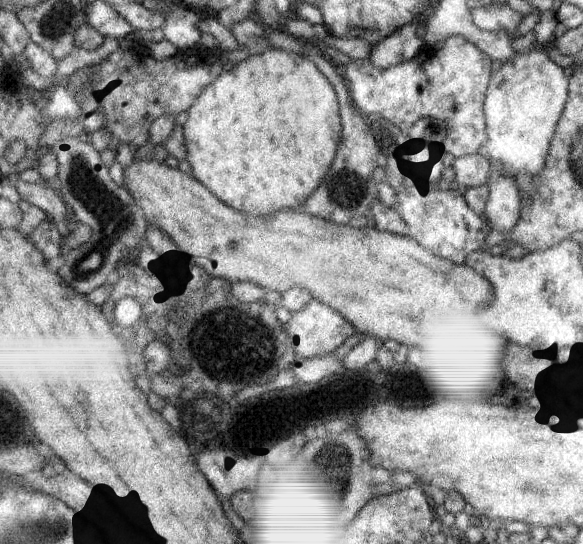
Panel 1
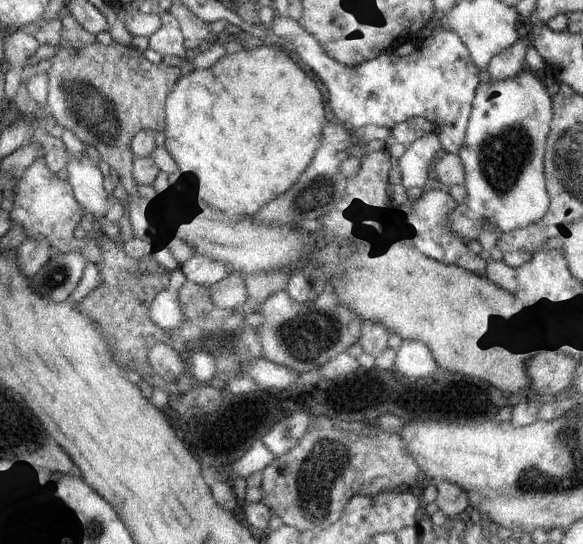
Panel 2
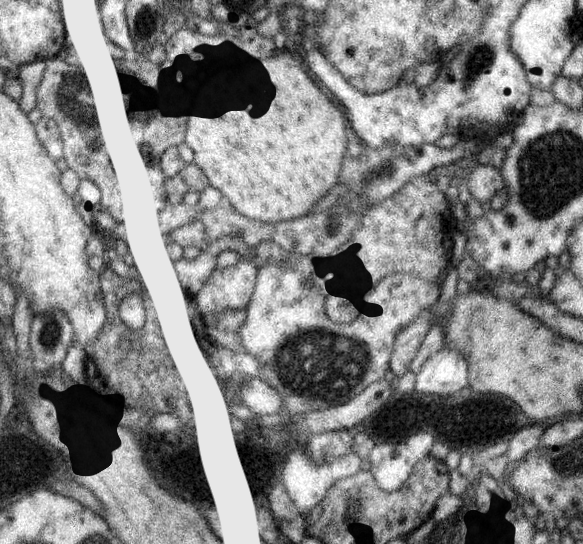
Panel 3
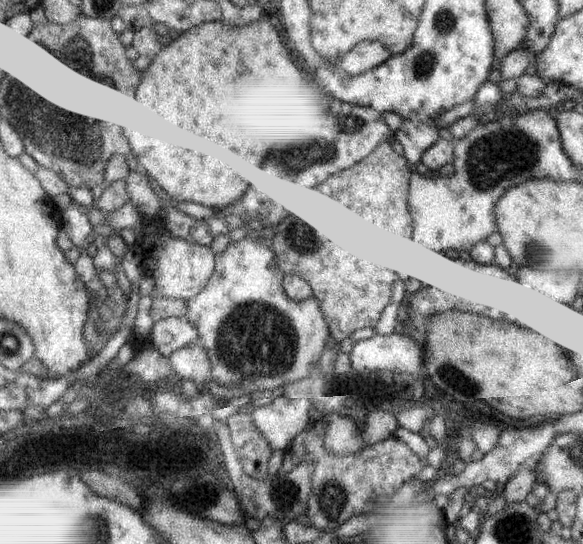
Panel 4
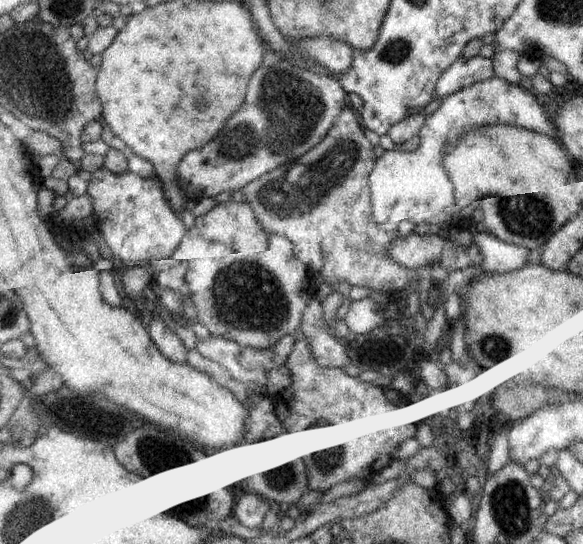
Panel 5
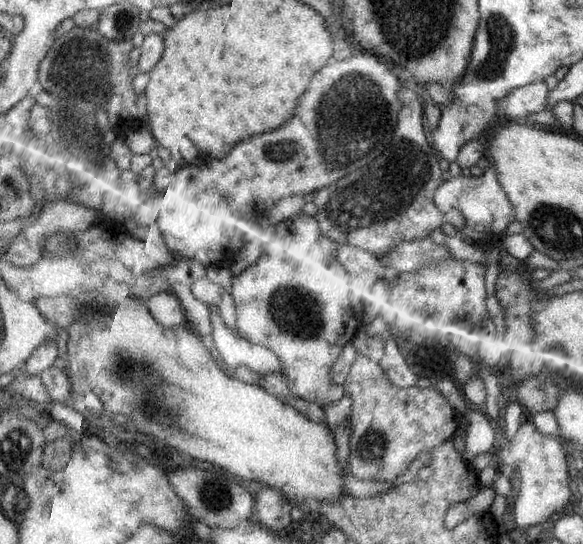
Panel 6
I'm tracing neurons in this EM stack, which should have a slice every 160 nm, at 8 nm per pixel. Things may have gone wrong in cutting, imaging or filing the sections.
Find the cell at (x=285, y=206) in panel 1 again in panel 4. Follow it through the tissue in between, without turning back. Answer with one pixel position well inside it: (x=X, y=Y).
(x=212, y=107)

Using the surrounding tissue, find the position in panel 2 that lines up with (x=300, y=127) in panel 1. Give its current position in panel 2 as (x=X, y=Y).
(x=291, y=131)

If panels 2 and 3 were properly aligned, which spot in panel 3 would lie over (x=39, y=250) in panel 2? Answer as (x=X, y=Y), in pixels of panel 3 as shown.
(x=47, y=281)

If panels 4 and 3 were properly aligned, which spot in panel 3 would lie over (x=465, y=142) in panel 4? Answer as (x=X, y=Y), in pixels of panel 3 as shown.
(x=516, y=162)

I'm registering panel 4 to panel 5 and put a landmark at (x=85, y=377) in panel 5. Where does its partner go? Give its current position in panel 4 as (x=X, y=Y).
(x=75, y=421)

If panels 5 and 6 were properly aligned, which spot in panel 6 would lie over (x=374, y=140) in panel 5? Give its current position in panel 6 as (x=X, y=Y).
(x=447, y=155)

